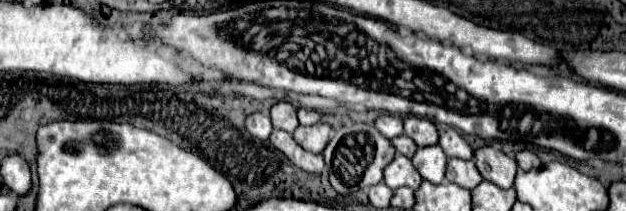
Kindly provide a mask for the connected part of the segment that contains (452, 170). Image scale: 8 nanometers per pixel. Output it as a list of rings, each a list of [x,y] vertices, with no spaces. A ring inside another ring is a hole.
[[[449,159],[447,163],[447,181],[463,187],[463,189],[473,189],[477,187],[483,177],[477,171],[473,161],[463,161],[463,159]]]

